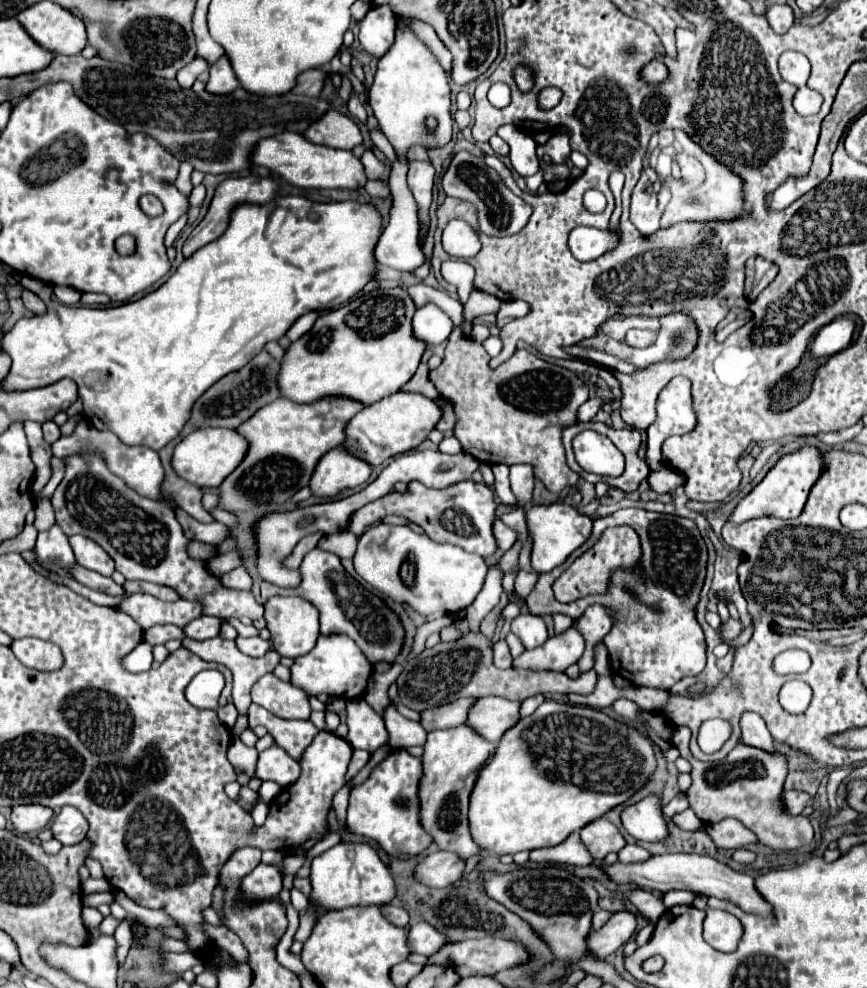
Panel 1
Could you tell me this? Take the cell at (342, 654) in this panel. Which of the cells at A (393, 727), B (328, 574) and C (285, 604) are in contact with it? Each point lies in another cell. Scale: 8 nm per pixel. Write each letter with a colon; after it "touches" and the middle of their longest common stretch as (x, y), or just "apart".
A: apart
B: touches (355, 644)
C: touches (309, 651)

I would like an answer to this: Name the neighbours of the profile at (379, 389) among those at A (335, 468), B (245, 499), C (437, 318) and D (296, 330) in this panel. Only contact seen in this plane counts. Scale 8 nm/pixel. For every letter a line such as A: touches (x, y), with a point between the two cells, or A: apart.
A: apart
B: touches (325, 396)
C: touches (413, 331)
D: touches (307, 331)

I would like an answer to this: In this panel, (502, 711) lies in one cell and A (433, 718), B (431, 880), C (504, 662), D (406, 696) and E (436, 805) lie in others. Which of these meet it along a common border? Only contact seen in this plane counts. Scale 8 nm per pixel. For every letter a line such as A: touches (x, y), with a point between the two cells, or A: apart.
A: touches (469, 710)
B: apart
C: apart
D: touches (500, 696)
E: touches (481, 733)

